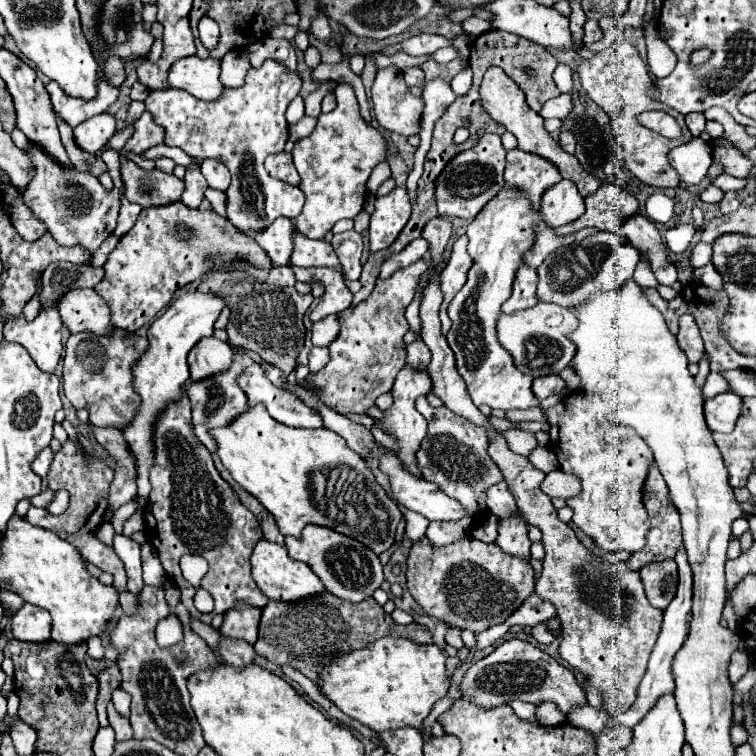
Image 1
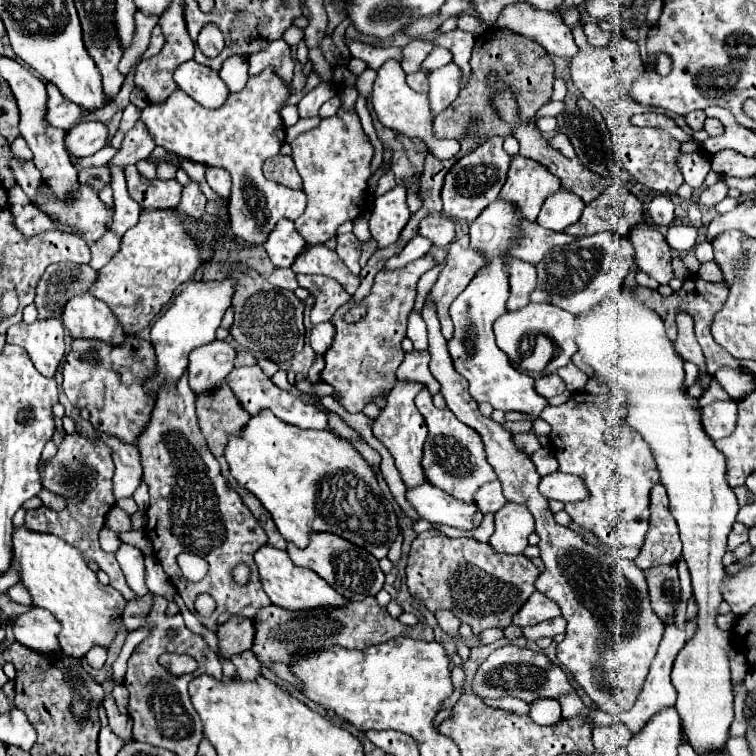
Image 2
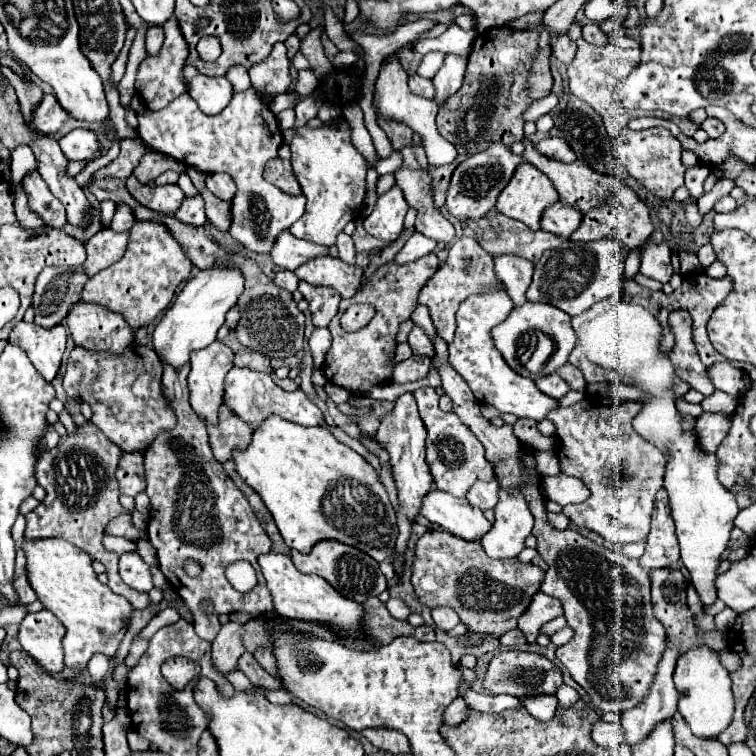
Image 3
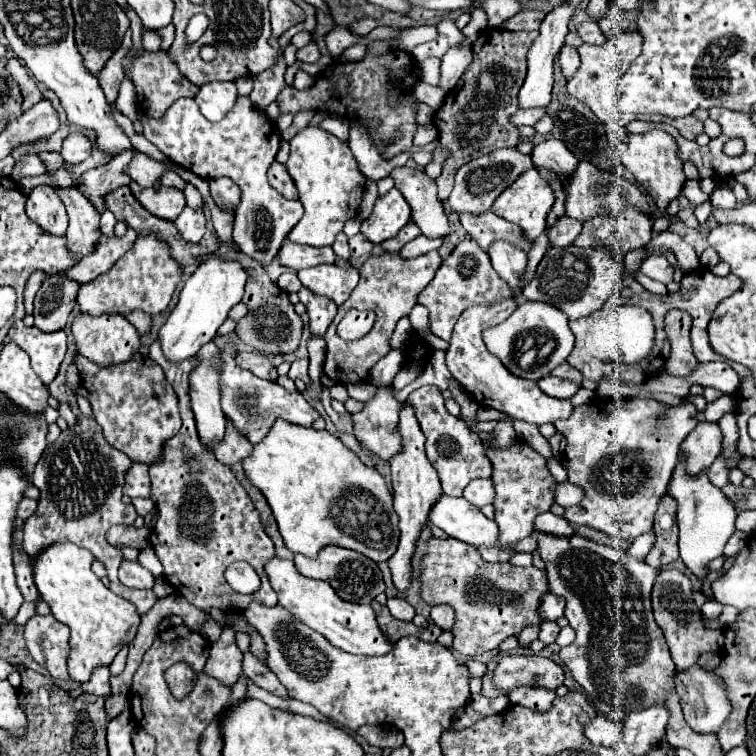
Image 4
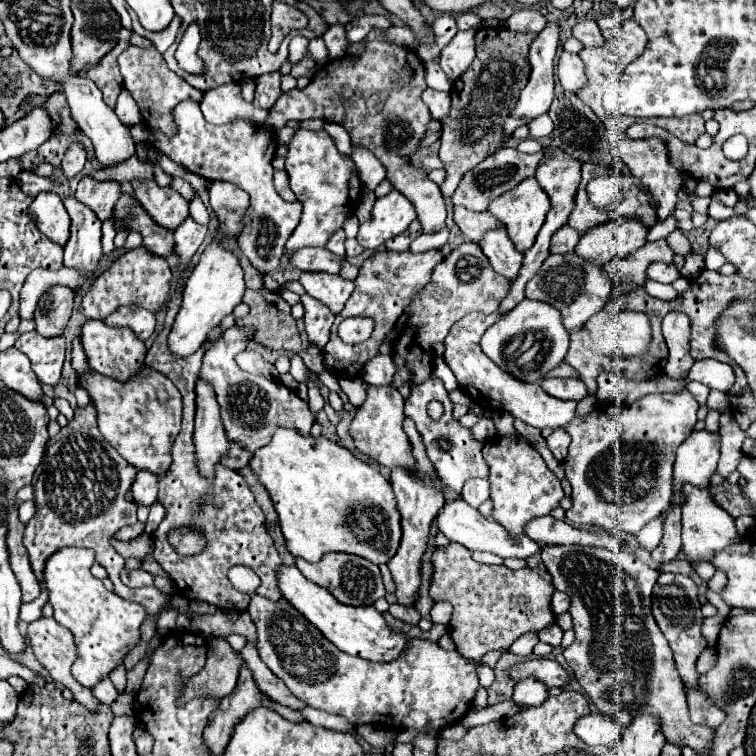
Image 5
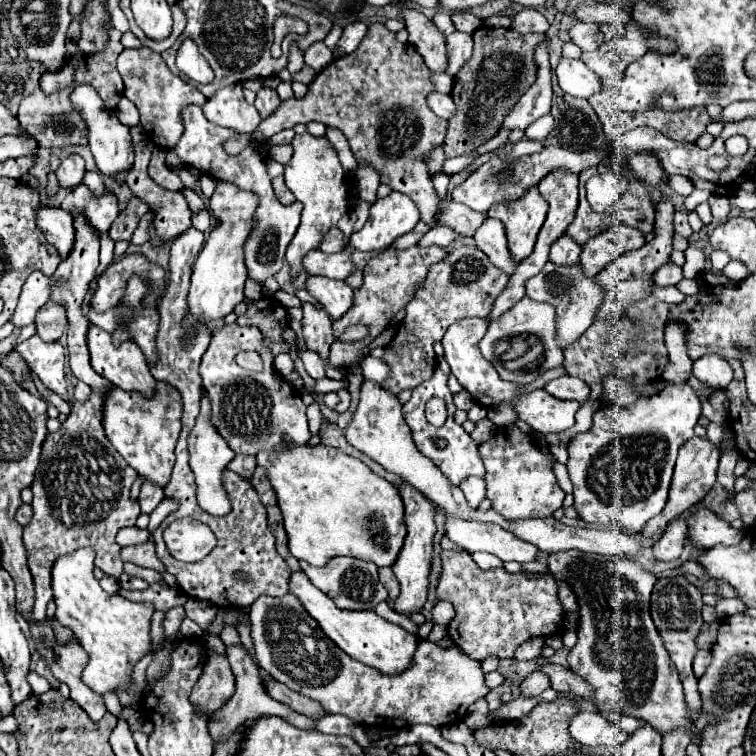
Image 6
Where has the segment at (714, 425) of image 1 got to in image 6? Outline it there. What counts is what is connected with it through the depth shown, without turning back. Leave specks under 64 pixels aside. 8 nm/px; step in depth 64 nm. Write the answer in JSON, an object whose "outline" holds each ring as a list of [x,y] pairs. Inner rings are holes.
{"outline":[[[690,438],[688,444],[684,444],[680,448],[680,454],[678,454],[678,462],[676,462],[676,468],[674,468],[674,478],[672,478],[672,484],[670,484],[670,496],[668,496],[668,504],[664,506],[664,510],[660,512],[660,516],[654,516],[644,532],[648,536],[652,536],[654,540],[660,538],[660,528],[666,528],[668,522],[672,522],[676,516],[684,514],[690,506],[698,504],[704,500],[704,496],[710,492],[710,488],[714,486],[716,482],[716,468],[718,468],[718,460],[720,460],[720,452],[716,450],[716,446],[708,440],[708,438]]]}

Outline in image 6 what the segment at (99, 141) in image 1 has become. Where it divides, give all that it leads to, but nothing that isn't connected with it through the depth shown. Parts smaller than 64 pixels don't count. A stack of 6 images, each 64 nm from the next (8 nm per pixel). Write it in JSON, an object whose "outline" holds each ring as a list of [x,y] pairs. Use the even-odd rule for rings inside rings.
{"outline":[[[78,154],[68,156],[62,160],[62,164],[58,166],[58,170],[54,174],[58,178],[60,188],[74,188],[84,178],[84,160]]]}

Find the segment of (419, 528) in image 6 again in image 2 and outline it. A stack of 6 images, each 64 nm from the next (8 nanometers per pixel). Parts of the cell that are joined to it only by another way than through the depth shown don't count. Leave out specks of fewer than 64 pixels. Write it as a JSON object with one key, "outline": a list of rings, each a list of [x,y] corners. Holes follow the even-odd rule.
{"outline":[[[396,382],[396,386],[390,390],[390,394],[386,398],[388,400],[386,408],[380,412],[380,416],[372,424],[374,436],[392,454],[394,464],[396,464],[406,488],[414,488],[414,486],[420,486],[426,482],[424,468],[422,468],[422,448],[424,448],[424,440],[426,440],[426,424],[424,424],[424,418],[420,416],[418,408],[414,406],[414,398],[422,388],[424,388],[424,384],[418,384],[418,382]]]}

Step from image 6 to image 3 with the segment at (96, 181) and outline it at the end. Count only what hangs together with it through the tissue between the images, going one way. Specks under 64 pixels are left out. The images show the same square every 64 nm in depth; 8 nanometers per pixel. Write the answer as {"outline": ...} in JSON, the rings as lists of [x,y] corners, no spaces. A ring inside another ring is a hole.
{"outline":[[[146,152],[146,156],[140,158],[140,164],[134,170],[134,176],[140,180],[140,184],[150,184],[167,170],[181,173],[186,170],[186,166],[182,162],[174,160],[174,158],[160,154],[160,152]]]}

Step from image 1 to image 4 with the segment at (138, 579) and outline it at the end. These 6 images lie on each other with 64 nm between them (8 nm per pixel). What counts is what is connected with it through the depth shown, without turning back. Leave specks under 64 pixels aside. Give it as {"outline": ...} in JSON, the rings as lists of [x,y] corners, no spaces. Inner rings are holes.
{"outline":[[[124,560],[120,566],[120,580],[128,588],[152,588],[154,586],[154,576],[142,568],[138,562],[128,562]]]}

